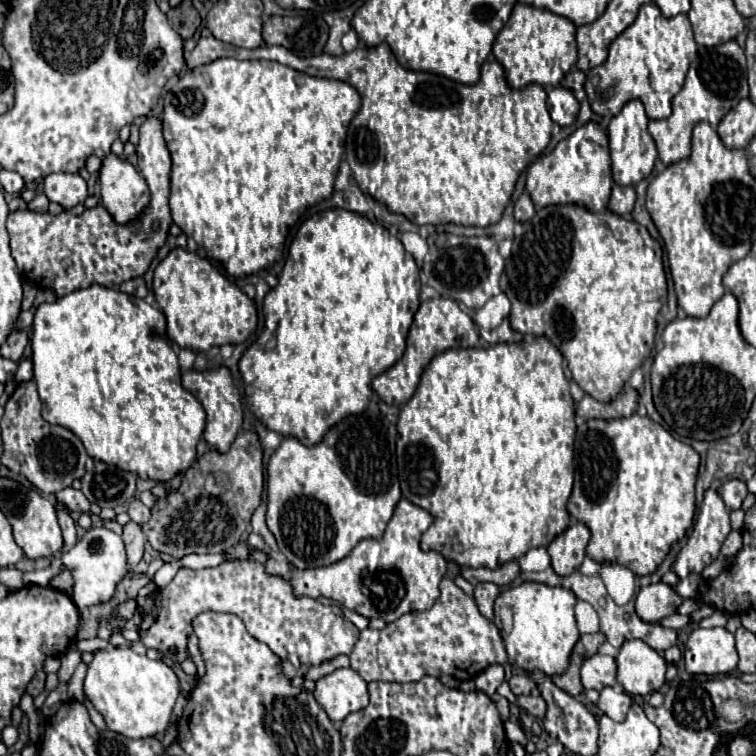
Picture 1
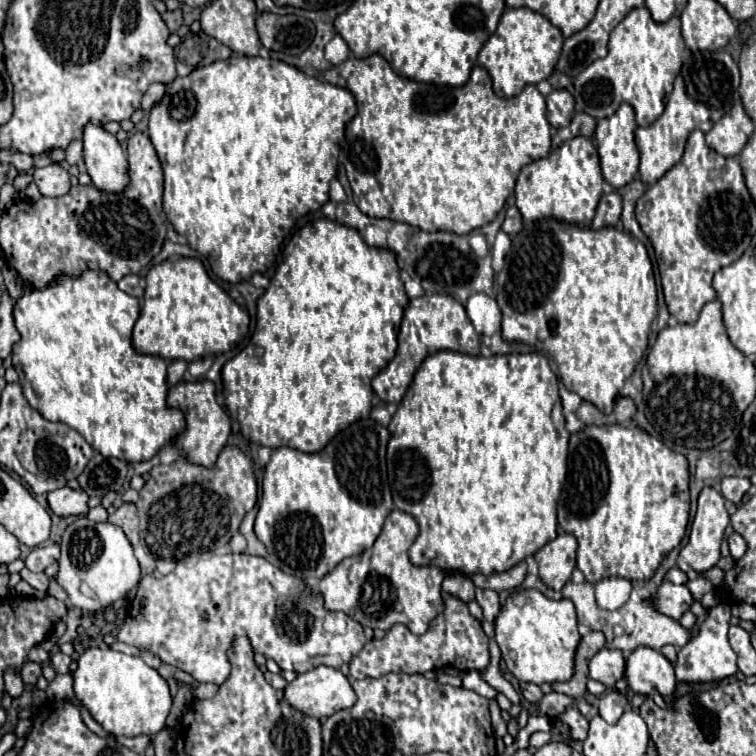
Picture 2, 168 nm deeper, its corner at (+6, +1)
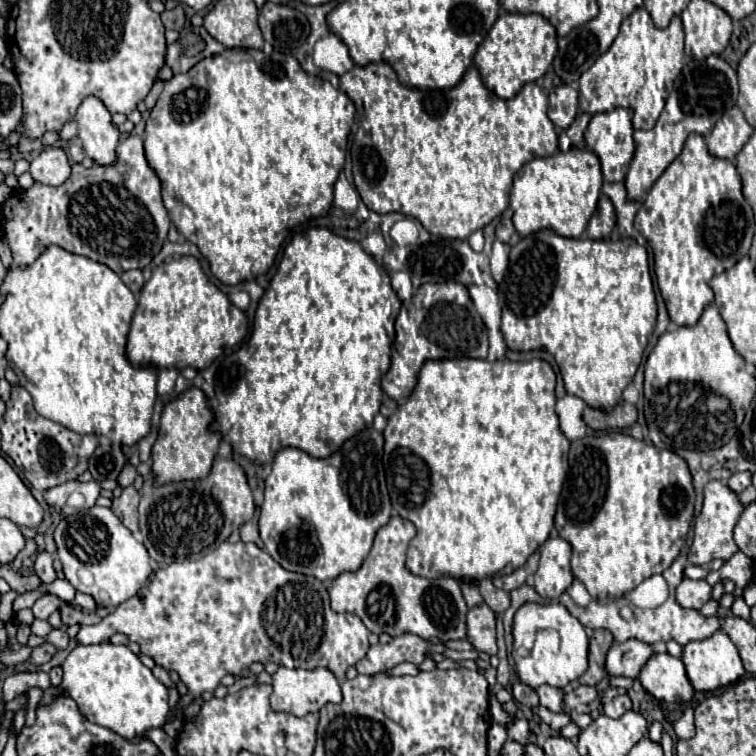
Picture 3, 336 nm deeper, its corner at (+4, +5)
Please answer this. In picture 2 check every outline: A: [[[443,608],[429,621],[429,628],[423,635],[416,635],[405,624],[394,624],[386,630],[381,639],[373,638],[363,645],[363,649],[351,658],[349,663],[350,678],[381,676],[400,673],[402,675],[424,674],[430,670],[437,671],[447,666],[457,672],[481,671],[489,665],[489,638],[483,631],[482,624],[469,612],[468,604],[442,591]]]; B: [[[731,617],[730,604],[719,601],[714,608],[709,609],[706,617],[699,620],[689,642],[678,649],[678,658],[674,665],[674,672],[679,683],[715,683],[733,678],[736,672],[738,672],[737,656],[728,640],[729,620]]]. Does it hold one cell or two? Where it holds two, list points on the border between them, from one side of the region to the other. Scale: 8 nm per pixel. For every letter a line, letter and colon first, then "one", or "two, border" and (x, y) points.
A: one
B: one

